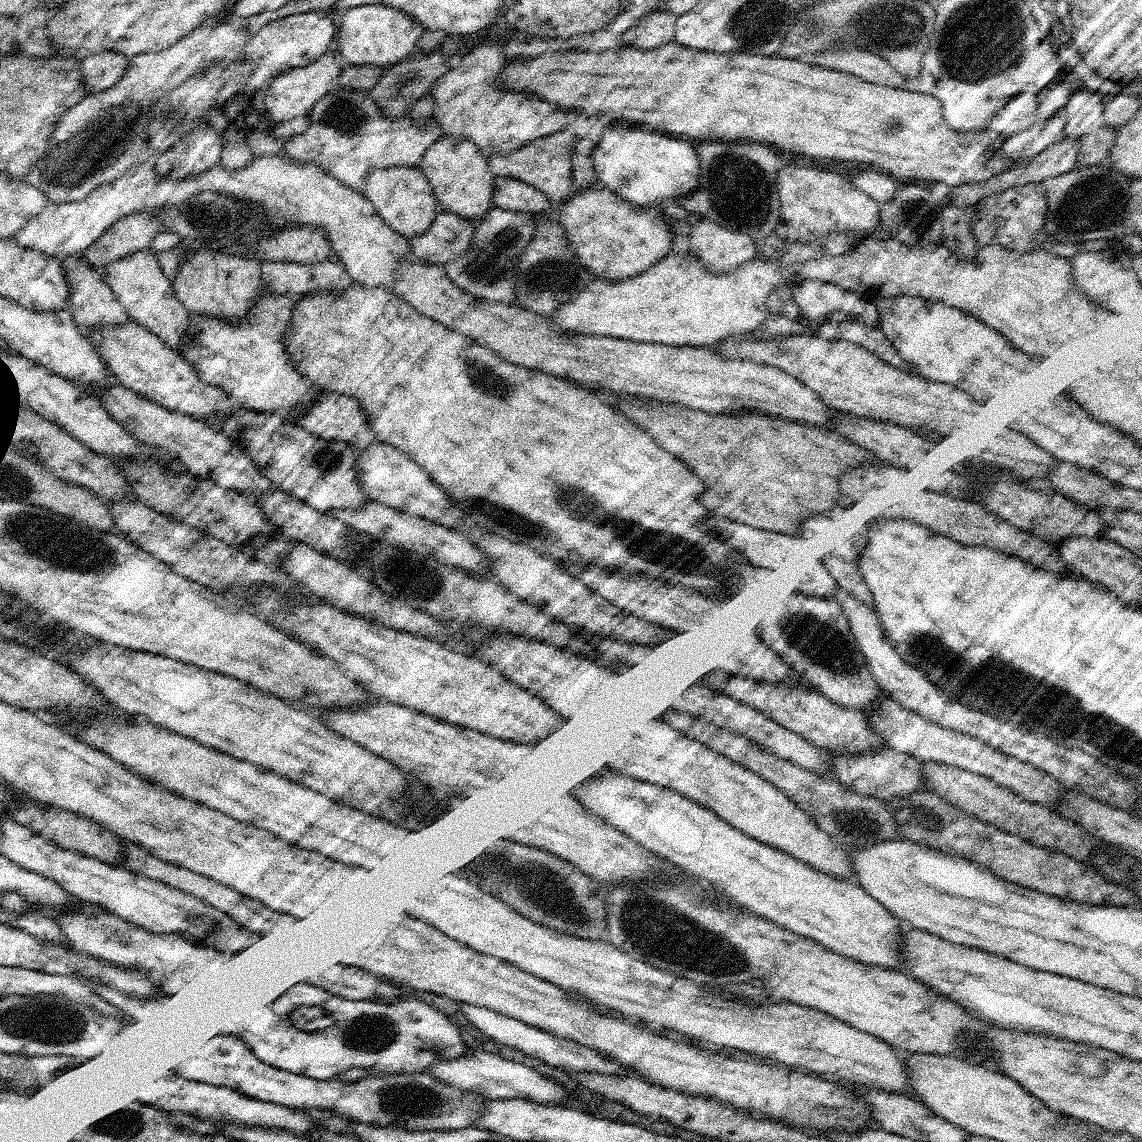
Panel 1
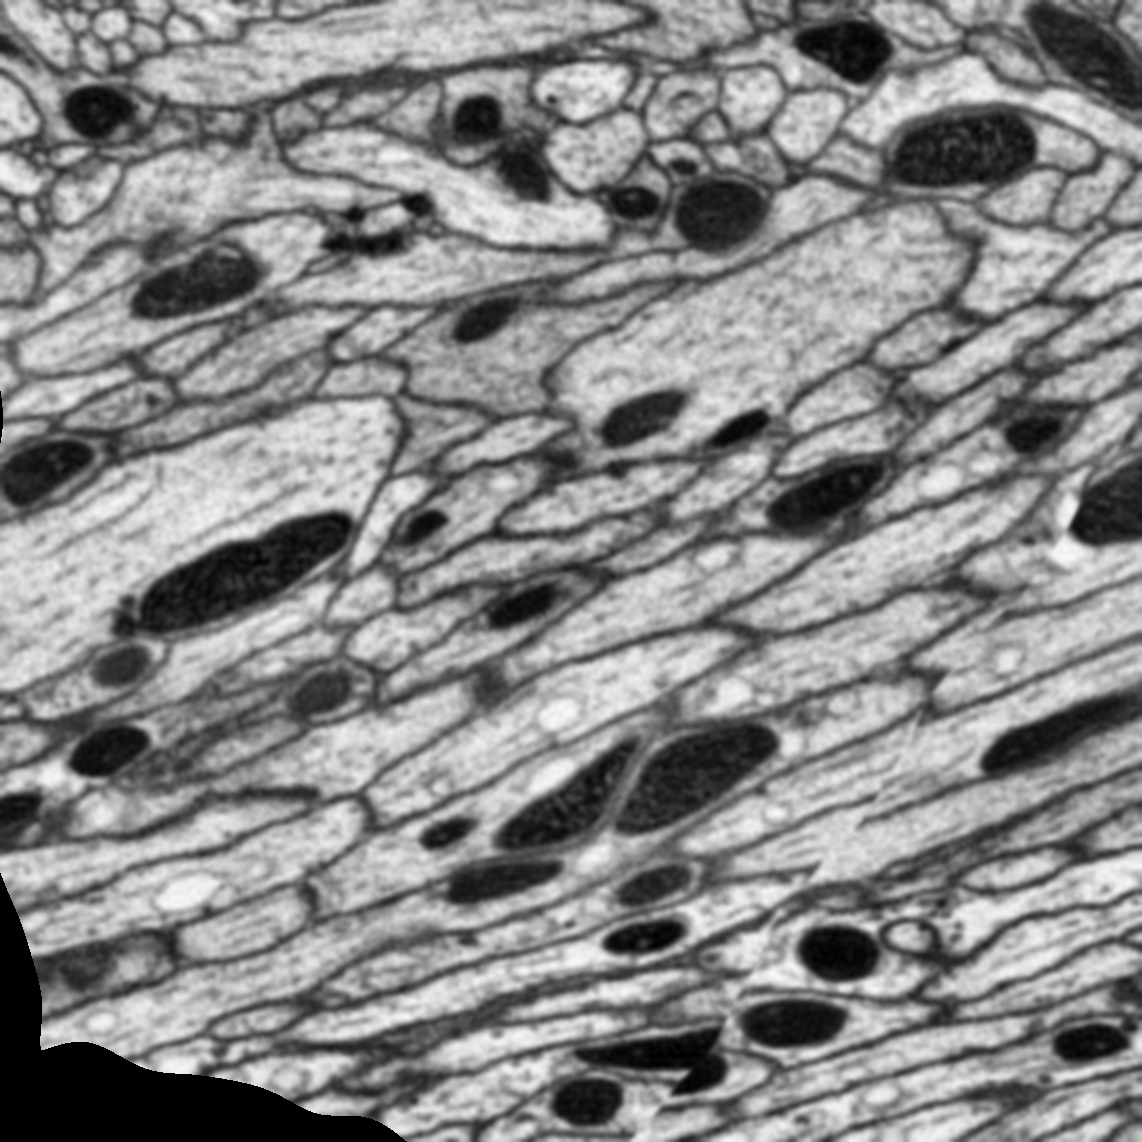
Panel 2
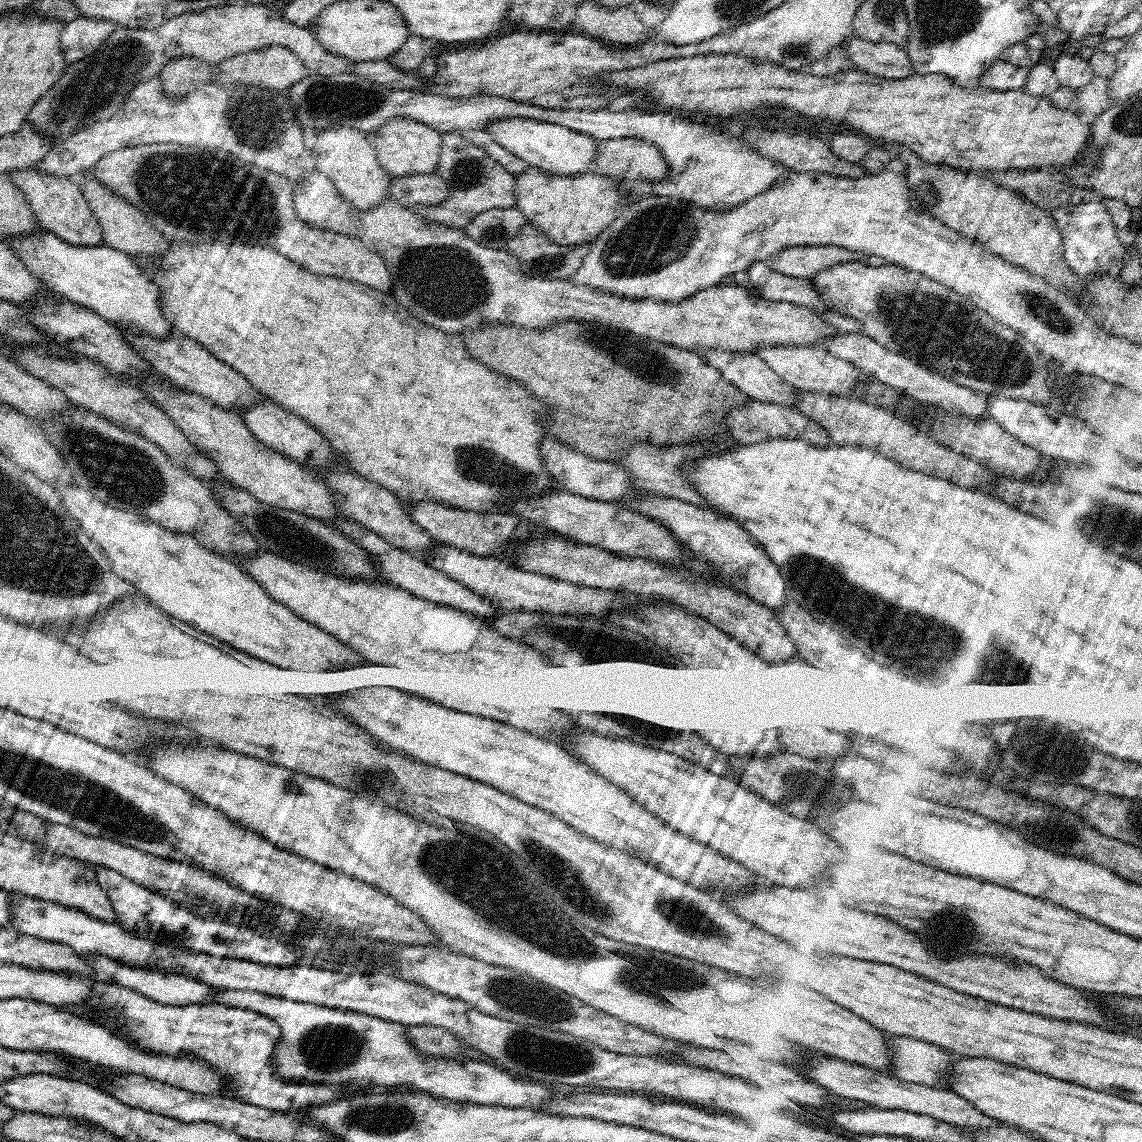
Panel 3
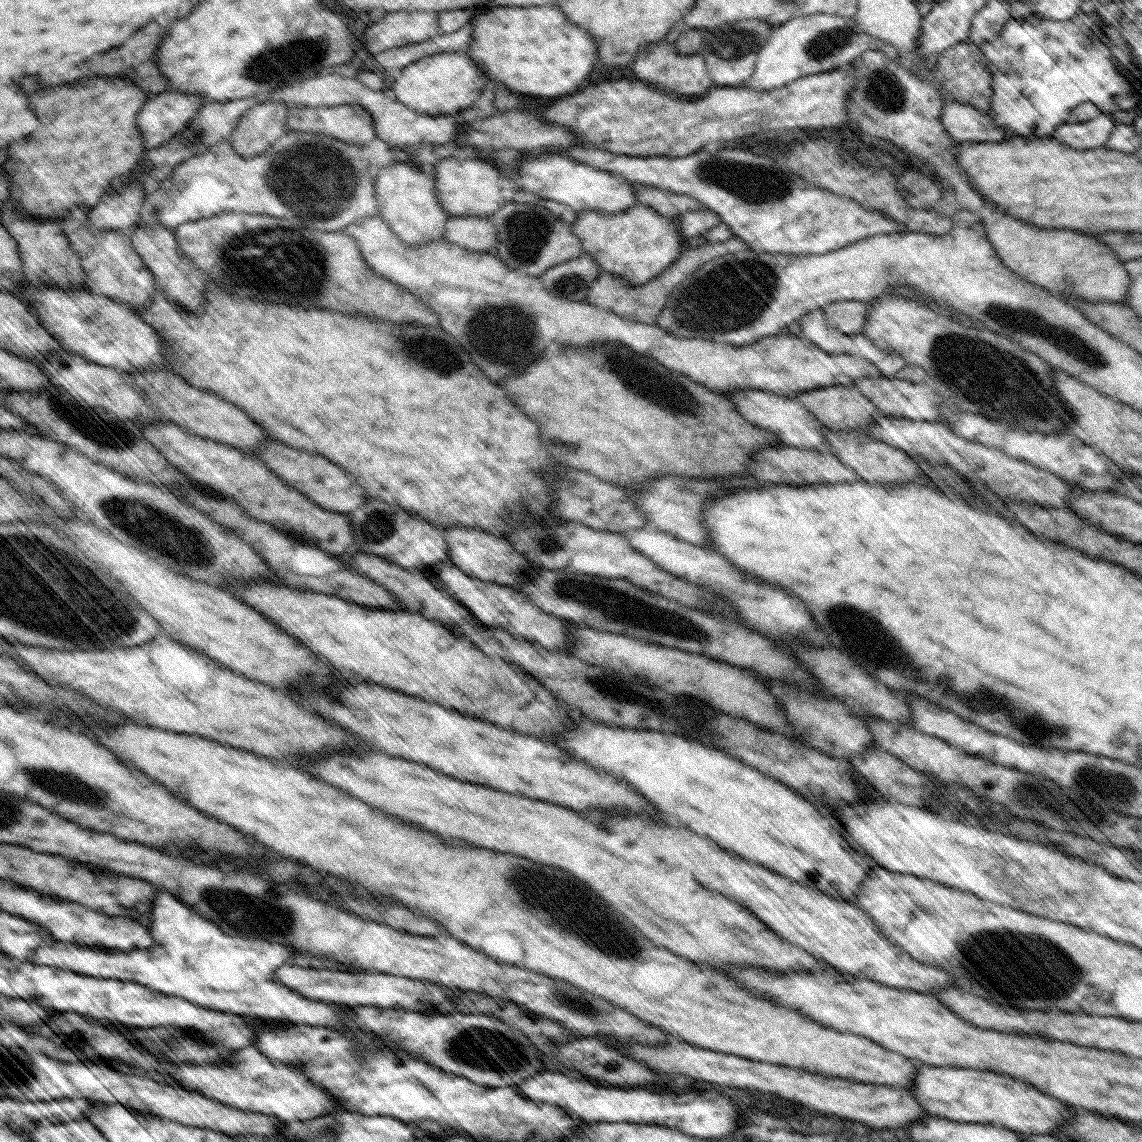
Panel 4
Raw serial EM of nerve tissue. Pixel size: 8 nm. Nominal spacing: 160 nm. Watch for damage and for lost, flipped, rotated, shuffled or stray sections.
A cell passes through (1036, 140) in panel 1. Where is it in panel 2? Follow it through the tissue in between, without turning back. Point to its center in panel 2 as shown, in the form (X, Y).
(146, 40)

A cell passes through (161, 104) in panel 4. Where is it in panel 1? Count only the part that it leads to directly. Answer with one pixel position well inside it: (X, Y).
(105, 69)

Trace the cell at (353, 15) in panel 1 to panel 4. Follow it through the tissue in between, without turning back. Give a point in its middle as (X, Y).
(444, 84)

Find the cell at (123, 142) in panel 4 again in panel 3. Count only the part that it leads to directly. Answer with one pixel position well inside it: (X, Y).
(5, 64)

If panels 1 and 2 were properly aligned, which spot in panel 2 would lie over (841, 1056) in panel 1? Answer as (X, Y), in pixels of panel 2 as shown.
(387, 935)

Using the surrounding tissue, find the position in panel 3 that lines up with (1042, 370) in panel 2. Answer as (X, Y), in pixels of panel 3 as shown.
(123, 412)

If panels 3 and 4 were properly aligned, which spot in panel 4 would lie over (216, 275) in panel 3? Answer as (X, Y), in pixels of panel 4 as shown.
(283, 349)

